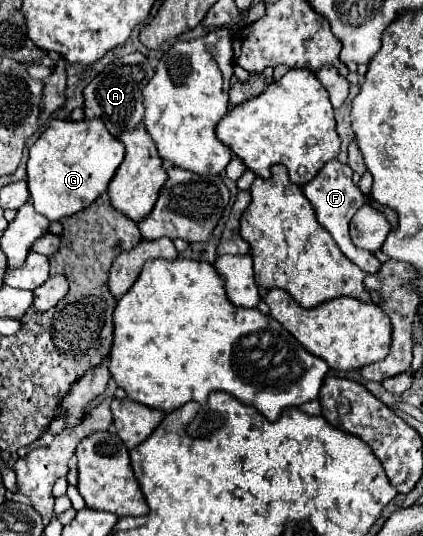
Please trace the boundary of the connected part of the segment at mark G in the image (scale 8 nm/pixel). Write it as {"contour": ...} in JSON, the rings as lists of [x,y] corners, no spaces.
{"contour":[[[52,120],[30,146],[28,190],[36,212],[48,220],[60,220],[84,210],[106,192],[122,160],[124,146],[104,128],[102,120]]]}

